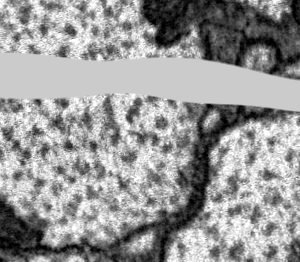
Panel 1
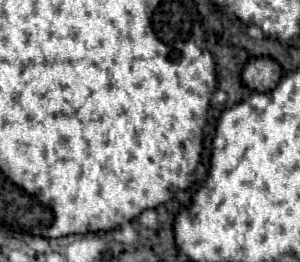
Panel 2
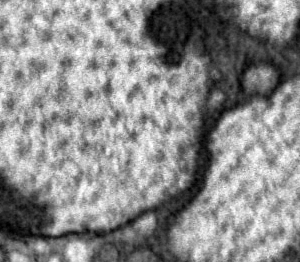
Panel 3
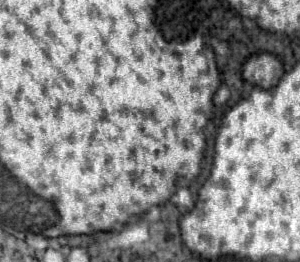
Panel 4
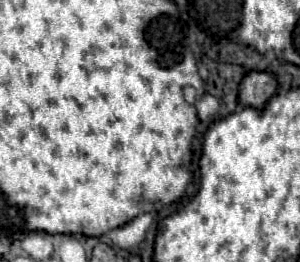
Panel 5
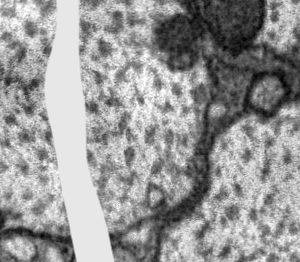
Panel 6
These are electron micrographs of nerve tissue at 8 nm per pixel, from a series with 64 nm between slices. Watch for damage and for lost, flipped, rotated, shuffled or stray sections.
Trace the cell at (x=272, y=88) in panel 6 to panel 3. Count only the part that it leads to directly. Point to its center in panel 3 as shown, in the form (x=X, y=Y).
(x=259, y=80)

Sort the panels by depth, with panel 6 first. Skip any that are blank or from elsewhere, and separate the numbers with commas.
6, 5, 1, 3, 2, 4

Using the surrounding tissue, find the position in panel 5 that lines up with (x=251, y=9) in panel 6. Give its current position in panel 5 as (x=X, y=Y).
(x=235, y=11)

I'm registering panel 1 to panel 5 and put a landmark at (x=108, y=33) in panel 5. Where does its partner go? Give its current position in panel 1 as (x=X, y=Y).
(x=107, y=19)

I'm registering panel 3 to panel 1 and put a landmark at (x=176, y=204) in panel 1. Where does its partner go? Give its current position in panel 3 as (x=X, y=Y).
(x=175, y=187)

